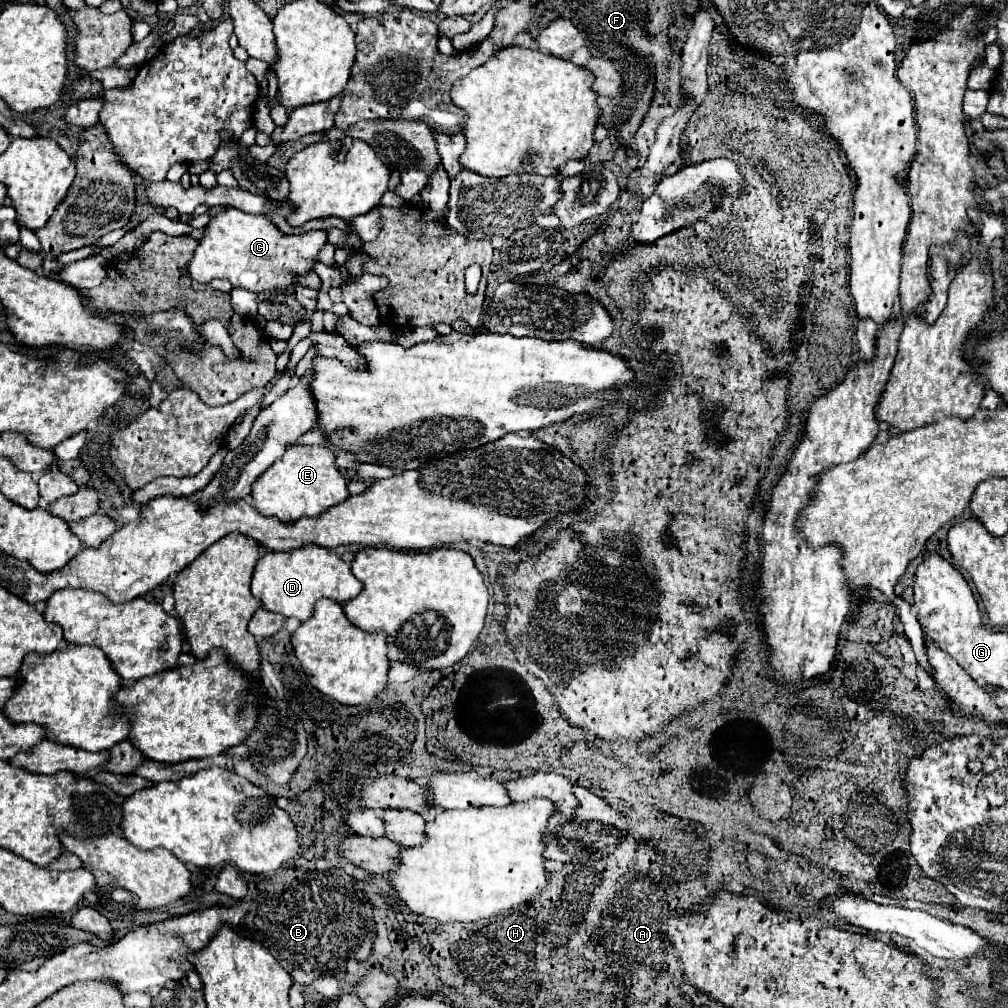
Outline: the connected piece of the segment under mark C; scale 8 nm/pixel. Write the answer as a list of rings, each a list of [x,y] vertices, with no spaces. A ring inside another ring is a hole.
[[[228,208],[210,220],[188,270],[190,276],[200,284],[206,284],[214,278],[224,278],[230,280],[234,288],[244,288],[250,292],[292,288],[298,286],[300,276],[314,270],[314,264],[318,262],[318,252],[326,244],[326,230],[310,230],[306,234],[284,234],[268,216],[246,214],[238,208]]]

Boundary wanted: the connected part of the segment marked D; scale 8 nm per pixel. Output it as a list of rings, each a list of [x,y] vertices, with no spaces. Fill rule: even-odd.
[[[318,544],[300,546],[290,552],[266,552],[260,556],[254,576],[252,594],[262,600],[266,610],[278,612],[284,618],[298,618],[306,622],[314,614],[314,606],[320,598],[332,598],[336,602],[348,602],[362,590],[362,582],[354,578],[350,564],[346,564],[334,550]]]

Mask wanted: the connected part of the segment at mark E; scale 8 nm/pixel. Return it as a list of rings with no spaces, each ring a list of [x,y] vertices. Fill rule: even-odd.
[[[302,446],[286,450],[282,460],[276,460],[252,488],[254,506],[266,516],[276,516],[282,522],[294,522],[304,516],[320,516],[328,508],[350,498],[348,482],[336,466],[336,456],[326,446]]]

